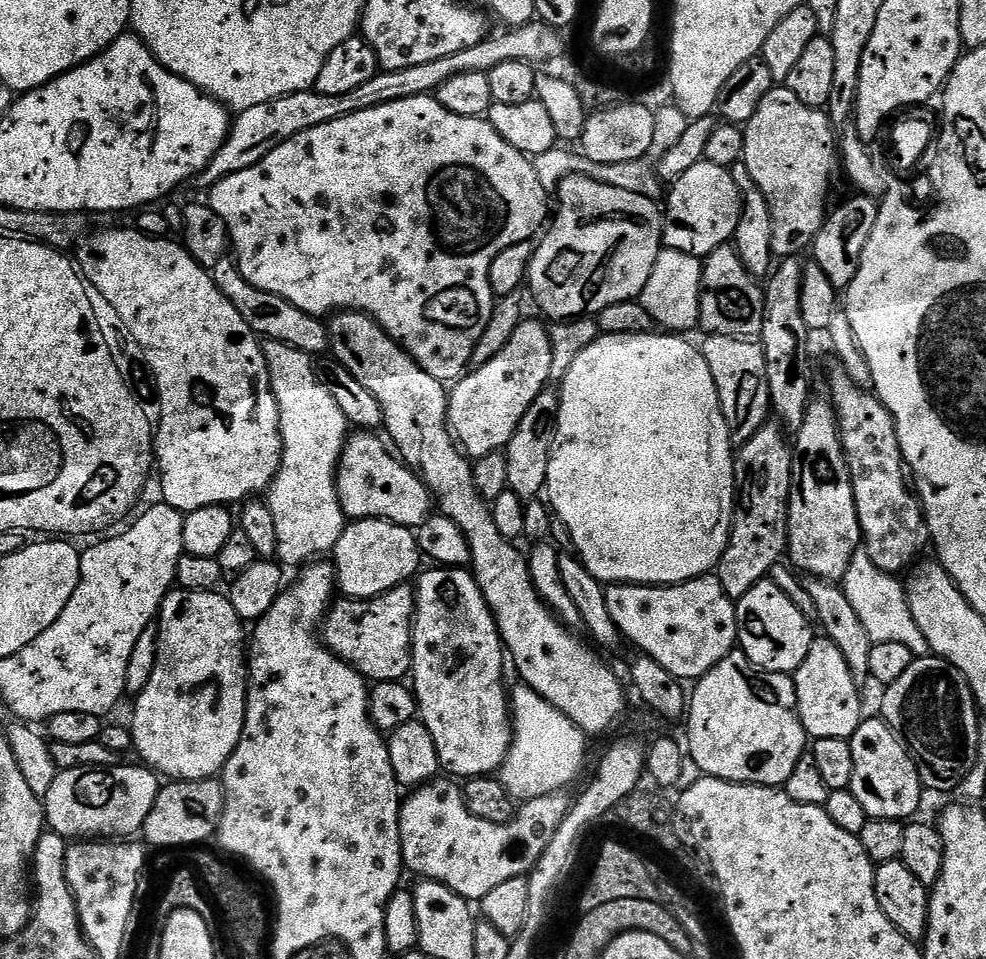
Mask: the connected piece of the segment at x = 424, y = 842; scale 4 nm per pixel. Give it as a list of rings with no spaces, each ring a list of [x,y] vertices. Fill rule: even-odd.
[[[437,778],[429,783],[413,788],[403,797],[400,805],[400,849],[404,855],[405,869],[410,873],[417,872],[417,877],[425,880],[436,880],[445,884],[451,892],[458,894],[469,902],[483,902],[490,890],[502,886],[502,882],[510,882],[510,878],[527,877],[542,858],[543,851],[558,830],[559,824],[567,816],[570,800],[564,792],[554,792],[551,796],[543,796],[537,800],[521,803],[518,808],[518,824],[520,820],[520,849],[510,852],[516,844],[515,827],[512,824],[495,824],[486,822],[474,814],[464,801],[463,791],[451,784],[451,779]]]

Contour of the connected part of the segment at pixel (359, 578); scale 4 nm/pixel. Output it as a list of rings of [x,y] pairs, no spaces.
[[[388,520],[351,521],[338,538],[335,556],[334,567],[339,591],[353,600],[369,600],[383,592],[389,592],[391,588],[407,585],[417,575],[421,567],[420,560],[422,561],[413,529],[403,528],[401,524],[392,524]]]

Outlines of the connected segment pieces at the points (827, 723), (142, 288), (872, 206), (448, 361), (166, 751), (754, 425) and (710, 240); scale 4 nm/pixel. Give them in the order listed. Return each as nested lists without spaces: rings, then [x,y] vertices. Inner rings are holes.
[[[826,638],[813,639],[810,654],[794,674],[796,682],[796,709],[800,711],[800,721],[804,731],[813,741],[822,738],[842,738],[851,741],[862,719],[860,713],[861,689],[846,666],[846,658],[834,642]]]
[[[128,226],[128,228],[104,228],[101,232],[95,232],[95,230],[89,231],[86,236],[88,244],[81,243],[80,248],[80,260],[78,259],[78,268],[81,273],[86,274],[86,280],[93,289],[96,288],[104,295],[104,300],[108,304],[112,304],[112,308],[116,312],[120,312],[120,320],[122,323],[128,326],[128,332],[132,336],[136,336],[136,344],[140,348],[144,348],[144,356],[148,359],[148,364],[152,367],[152,376],[156,379],[156,392],[160,395],[160,424],[158,420],[158,427],[154,432],[154,464],[158,469],[158,476],[160,472],[160,492],[162,495],[163,503],[169,504],[172,508],[176,508],[178,511],[185,514],[198,510],[199,508],[205,508],[206,506],[233,506],[232,504],[239,505],[241,502],[251,501],[259,494],[267,493],[268,489],[272,486],[272,479],[278,474],[280,469],[280,459],[282,458],[282,438],[280,437],[280,419],[278,418],[278,402],[274,398],[274,390],[272,389],[272,382],[270,380],[270,370],[268,369],[268,362],[264,357],[264,346],[261,337],[256,335],[256,331],[251,328],[246,322],[246,318],[242,318],[242,314],[238,314],[238,310],[234,310],[234,306],[223,296],[218,290],[218,286],[212,280],[212,274],[209,269],[201,266],[197,260],[184,249],[183,243],[177,242],[172,238],[161,238],[158,236],[148,236],[145,232],[136,231],[135,227]]]
[[[852,194],[849,200],[844,200],[840,205],[829,211],[822,230],[816,236],[816,243],[810,252],[814,263],[826,270],[826,278],[838,290],[847,290],[850,282],[858,274],[858,266],[865,260],[866,253],[872,243],[872,231],[880,213],[877,201],[873,197],[863,194]]]
[[[431,95],[386,102],[382,106],[314,126],[282,142],[254,166],[218,181],[210,195],[212,209],[228,227],[228,239],[240,272],[255,288],[278,294],[278,298],[298,306],[298,310],[311,316],[328,318],[341,312],[364,312],[373,316],[416,359],[426,374],[445,382],[455,382],[469,371],[474,350],[492,317],[494,293],[490,266],[494,266],[494,258],[518,242],[532,240],[545,227],[550,216],[550,196],[544,191],[542,182],[538,182],[535,163],[524,153],[514,150],[514,146],[510,146],[510,142],[506,142],[506,138],[502,138],[502,134],[498,134],[487,119],[454,114]]]
[[[183,590],[169,591],[158,613],[158,639],[156,641],[156,661],[154,674],[150,674],[150,682],[135,697],[136,709],[132,712],[130,727],[132,730],[132,747],[135,755],[140,755],[145,765],[153,772],[169,781],[177,780],[210,780],[219,777],[224,770],[225,762],[234,754],[244,729],[244,715],[248,705],[248,673],[246,671],[246,624],[228,601],[227,595],[219,591],[185,592]]]
[[[742,336],[703,337],[702,351],[710,374],[714,374],[714,386],[722,406],[722,414],[728,423],[733,441],[742,445],[754,435],[763,424],[770,420],[770,403],[768,397],[766,358],[763,346],[752,338]]]
[[[701,162],[690,166],[690,170],[686,170],[686,174],[671,181],[669,188],[672,189],[668,192],[668,216],[666,212],[664,226],[664,243],[667,247],[691,256],[706,258],[714,250],[725,247],[735,237],[736,227],[740,224],[742,194],[738,190],[729,169]]]

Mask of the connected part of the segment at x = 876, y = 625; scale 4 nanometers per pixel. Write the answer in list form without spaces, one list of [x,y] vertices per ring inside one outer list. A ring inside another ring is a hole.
[[[863,548],[857,549],[854,558],[851,559],[842,587],[873,643],[901,642],[918,658],[929,653],[927,640],[920,632],[909,608],[905,587],[891,573],[878,570]]]

